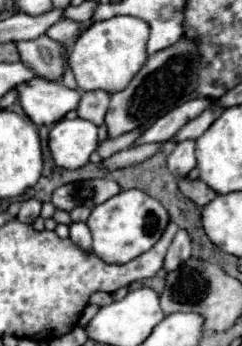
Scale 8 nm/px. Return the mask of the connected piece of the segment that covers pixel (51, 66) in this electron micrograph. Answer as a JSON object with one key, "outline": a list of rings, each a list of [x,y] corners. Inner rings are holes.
{"outline":[[[42,35],[32,41],[20,41],[16,45],[20,61],[38,77],[46,81],[62,81],[62,75],[68,65],[66,45],[50,39],[48,35]]]}

